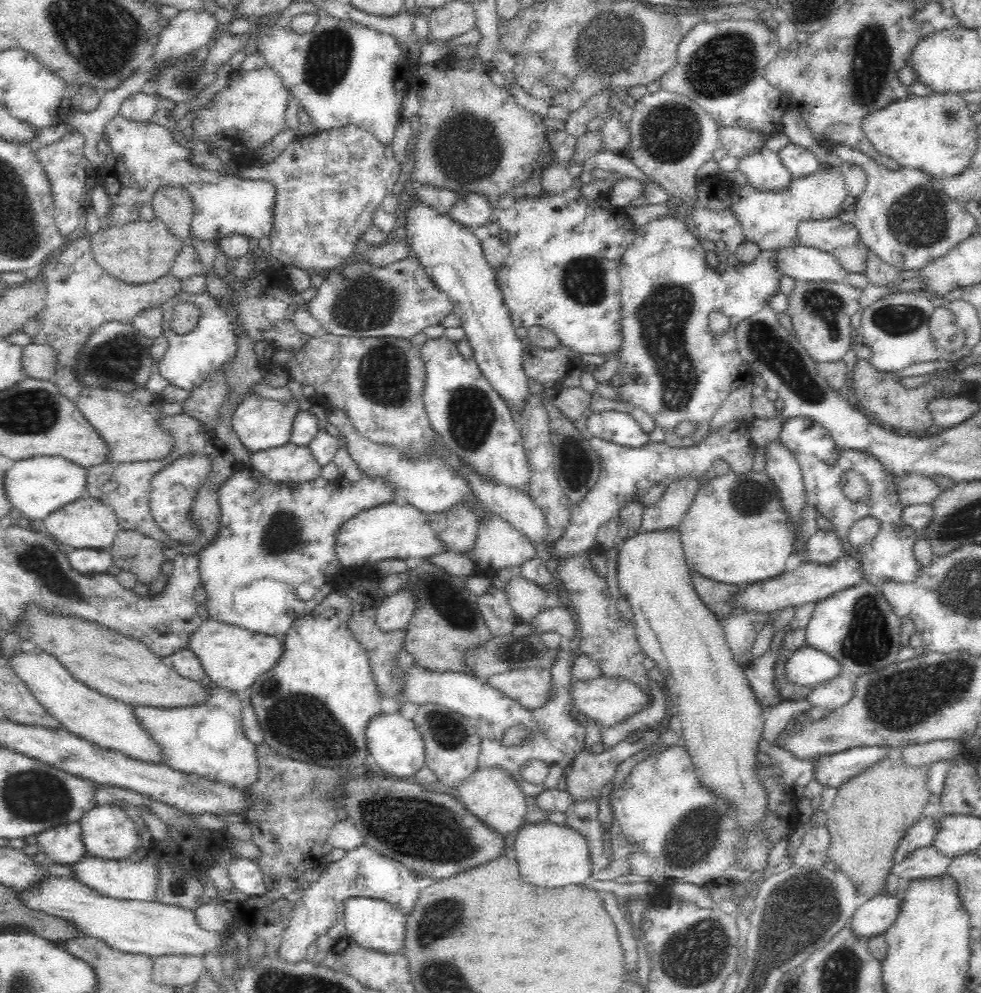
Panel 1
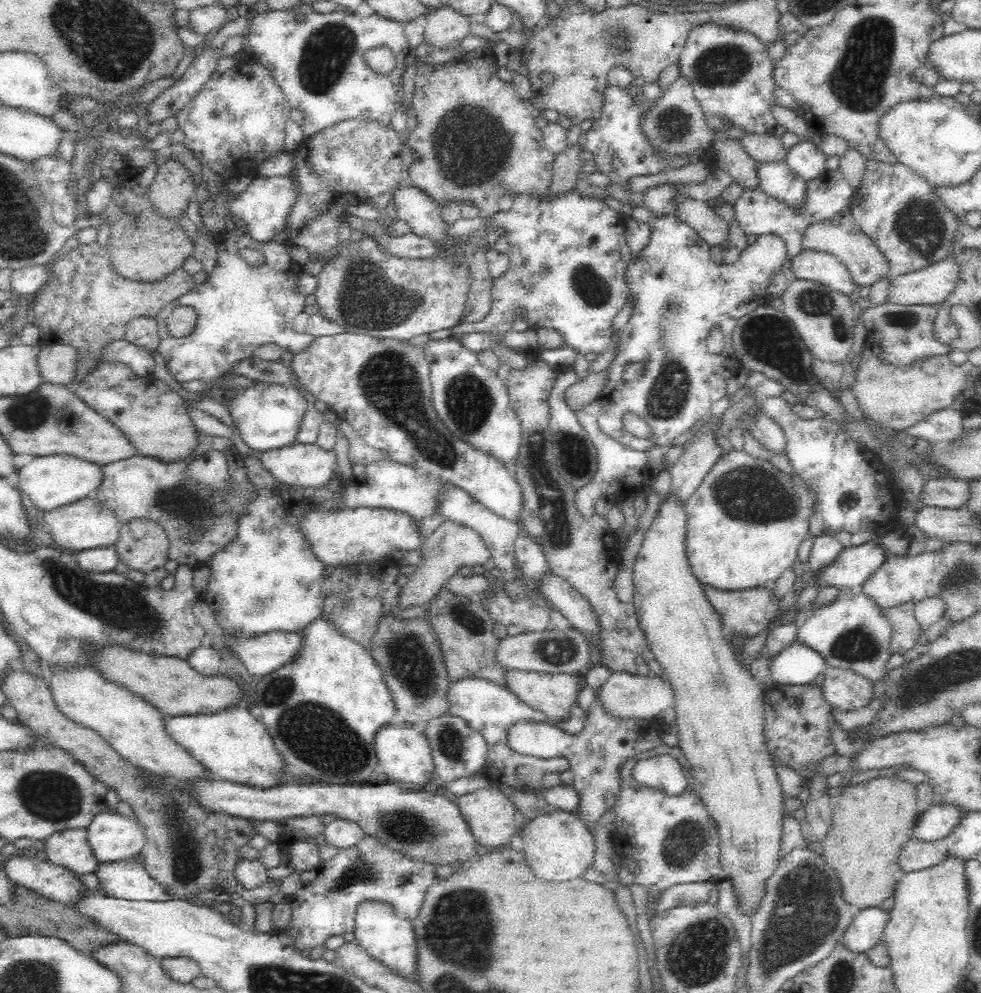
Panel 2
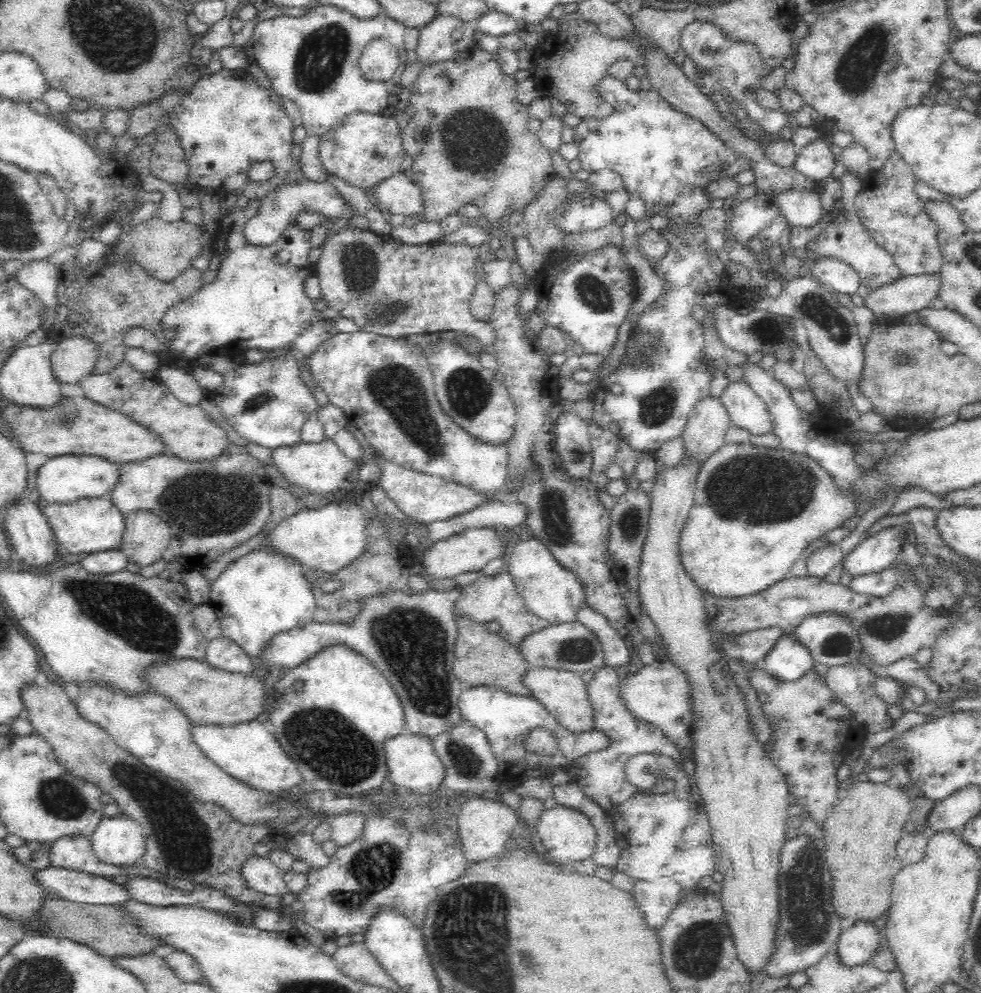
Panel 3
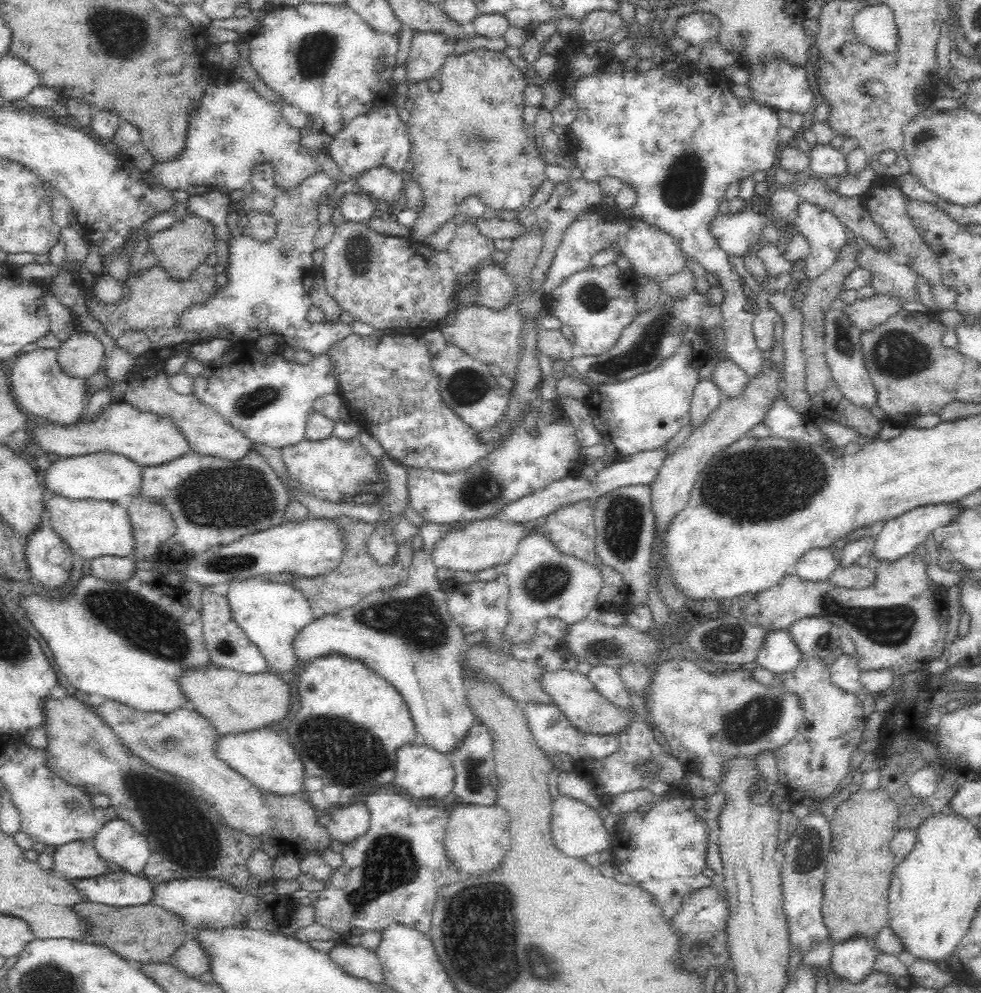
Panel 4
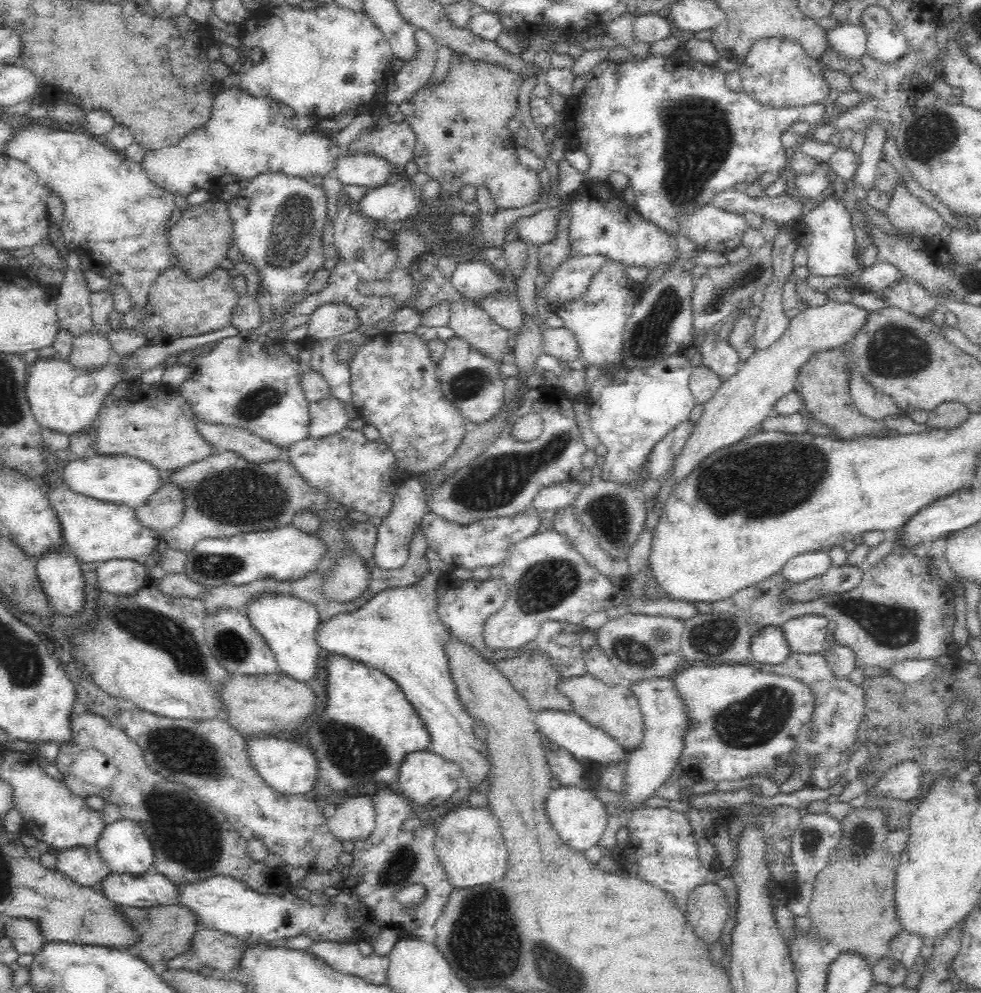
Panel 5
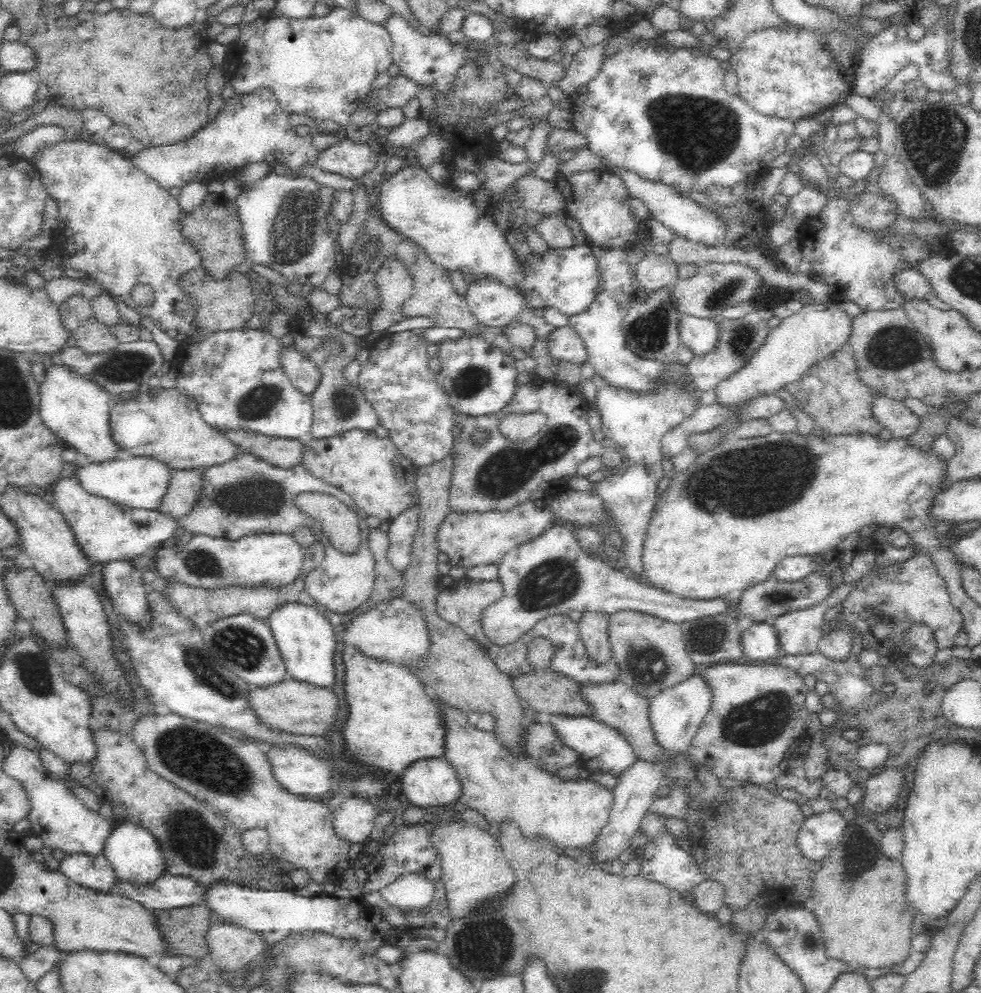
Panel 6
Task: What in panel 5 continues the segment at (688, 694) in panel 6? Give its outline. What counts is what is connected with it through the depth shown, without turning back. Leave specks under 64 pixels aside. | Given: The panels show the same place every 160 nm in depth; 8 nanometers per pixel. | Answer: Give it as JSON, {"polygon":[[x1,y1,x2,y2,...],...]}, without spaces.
{"polygon":[[674,678,655,679,630,686,643,714,645,731,642,747,630,752,625,764,621,789,617,792,620,806,613,808,618,814,630,818,634,810,642,808,648,798,652,798,666,779,672,776,674,768,680,763,686,747,686,734,690,730,691,718,688,705,682,699]]}

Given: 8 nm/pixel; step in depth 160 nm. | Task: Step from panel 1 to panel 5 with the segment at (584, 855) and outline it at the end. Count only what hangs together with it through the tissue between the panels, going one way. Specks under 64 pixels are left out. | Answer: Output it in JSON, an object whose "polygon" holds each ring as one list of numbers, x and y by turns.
{"polygon":[[560,784,557,788,551,788,545,796,543,809,551,827,559,834,562,842,572,850,581,852,600,842,611,813,611,809,606,807,604,802,590,790,590,785,564,786]]}

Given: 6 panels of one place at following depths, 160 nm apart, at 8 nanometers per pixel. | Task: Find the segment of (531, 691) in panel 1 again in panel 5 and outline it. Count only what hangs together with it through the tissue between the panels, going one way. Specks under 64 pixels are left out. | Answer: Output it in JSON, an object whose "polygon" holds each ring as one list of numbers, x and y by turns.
{"polygon":[[590,674,579,678,566,679,559,686,559,690,570,698,574,703,574,713,590,721,592,725,602,726,608,730,612,738,626,751,632,752,642,747,642,740,645,731,643,714,636,697,635,691,626,683,618,686,609,686,598,678,593,678]]}

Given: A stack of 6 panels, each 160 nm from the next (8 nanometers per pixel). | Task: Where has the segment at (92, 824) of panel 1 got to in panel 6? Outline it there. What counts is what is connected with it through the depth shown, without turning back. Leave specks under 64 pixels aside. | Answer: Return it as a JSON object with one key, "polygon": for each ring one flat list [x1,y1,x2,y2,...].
{"polygon":[[125,820,116,821,112,834,106,840,103,855,114,867,115,875,120,881,142,886,143,890,150,889,158,878,168,873,160,841,148,829,134,826,129,822,126,824]]}

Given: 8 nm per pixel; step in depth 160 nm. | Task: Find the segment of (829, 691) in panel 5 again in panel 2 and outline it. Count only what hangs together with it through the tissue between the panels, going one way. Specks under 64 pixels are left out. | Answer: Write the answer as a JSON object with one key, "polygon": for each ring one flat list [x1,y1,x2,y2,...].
{"polygon":[[768,679,763,682,763,735,767,740,767,750,771,758,780,762,784,768,792,768,800,774,808,788,810,796,804,802,805,817,799,822,801,832,806,838,805,842,820,841,826,838,826,833,832,820,832,798,828,787,828,776,818,771,818,766,825,762,826,758,836,755,836,746,832,744,832,728,838,726,834,718,835,708,824,698,821,686,814,682,804,685,779,685]]}

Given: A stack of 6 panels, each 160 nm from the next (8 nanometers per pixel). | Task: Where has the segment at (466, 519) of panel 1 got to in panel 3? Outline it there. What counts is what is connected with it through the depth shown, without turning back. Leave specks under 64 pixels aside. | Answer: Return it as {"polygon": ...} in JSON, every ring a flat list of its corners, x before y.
{"polygon":[[490,527,485,529,472,528,465,530,442,540,442,542,436,542,434,546,430,546,428,552,424,554,421,565,425,575,430,576,430,580,440,580,446,578,454,578,462,572,478,572,482,570,490,560,496,560,496,558,507,558,509,555,509,549,516,540,514,530,506,529,492,529]]}

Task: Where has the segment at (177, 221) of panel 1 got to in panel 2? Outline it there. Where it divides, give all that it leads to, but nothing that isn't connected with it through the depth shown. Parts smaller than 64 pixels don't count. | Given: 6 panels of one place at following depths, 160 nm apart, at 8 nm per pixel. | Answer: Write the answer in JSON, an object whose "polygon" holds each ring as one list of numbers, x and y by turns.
{"polygon":[[168,154,168,160,158,166,155,180,148,188,147,198,156,214,177,220,186,213,191,198,196,196,195,184,187,166]]}

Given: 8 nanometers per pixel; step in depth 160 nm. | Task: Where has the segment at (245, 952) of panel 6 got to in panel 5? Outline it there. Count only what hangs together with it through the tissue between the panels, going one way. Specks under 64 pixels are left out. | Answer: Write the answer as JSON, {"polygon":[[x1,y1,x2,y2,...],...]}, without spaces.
{"polygon":[[204,928,194,934,192,951,170,958,164,968,196,971,200,966,208,966,228,974,238,971,242,956,250,947,251,944,238,935]]}

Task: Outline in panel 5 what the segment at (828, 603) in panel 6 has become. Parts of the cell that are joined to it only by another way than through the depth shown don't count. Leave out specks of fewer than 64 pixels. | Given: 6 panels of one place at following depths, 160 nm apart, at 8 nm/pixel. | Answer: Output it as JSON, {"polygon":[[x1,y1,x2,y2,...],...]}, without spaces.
{"polygon":[[804,614,782,622,779,628,791,652,816,654,822,652,831,641,827,625,828,620,824,616]]}

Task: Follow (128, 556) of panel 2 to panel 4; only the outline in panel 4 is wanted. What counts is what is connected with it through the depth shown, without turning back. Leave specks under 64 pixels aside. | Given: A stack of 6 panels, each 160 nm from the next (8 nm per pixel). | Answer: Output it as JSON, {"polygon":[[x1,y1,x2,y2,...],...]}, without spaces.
{"polygon":[[140,494,133,497,127,509,136,539,136,552,132,558,141,563,141,559,158,556,161,544,176,532,176,521,172,517,172,511,162,501,154,496]]}

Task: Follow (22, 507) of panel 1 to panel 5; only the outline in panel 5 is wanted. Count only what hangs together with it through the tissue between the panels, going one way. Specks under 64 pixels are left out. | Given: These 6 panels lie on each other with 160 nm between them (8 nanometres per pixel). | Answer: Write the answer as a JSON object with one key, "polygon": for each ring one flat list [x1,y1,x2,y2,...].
{"polygon":[[94,455,92,457,82,457,80,459,68,461,70,464,64,466,63,479,70,489,97,498,101,501,113,502,119,505,129,506,131,509,140,508,150,500,150,496,161,487,165,473,162,472,152,462,126,455]]}

